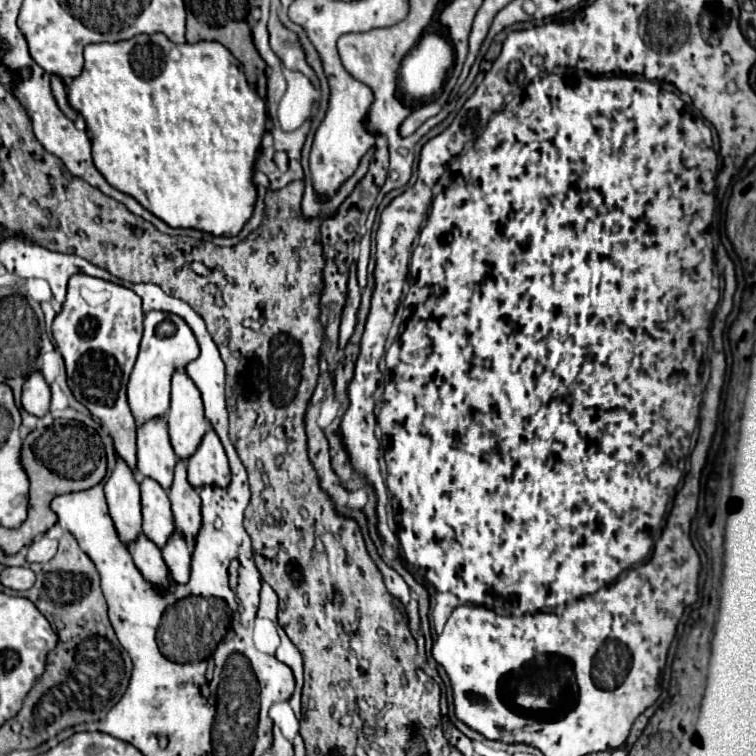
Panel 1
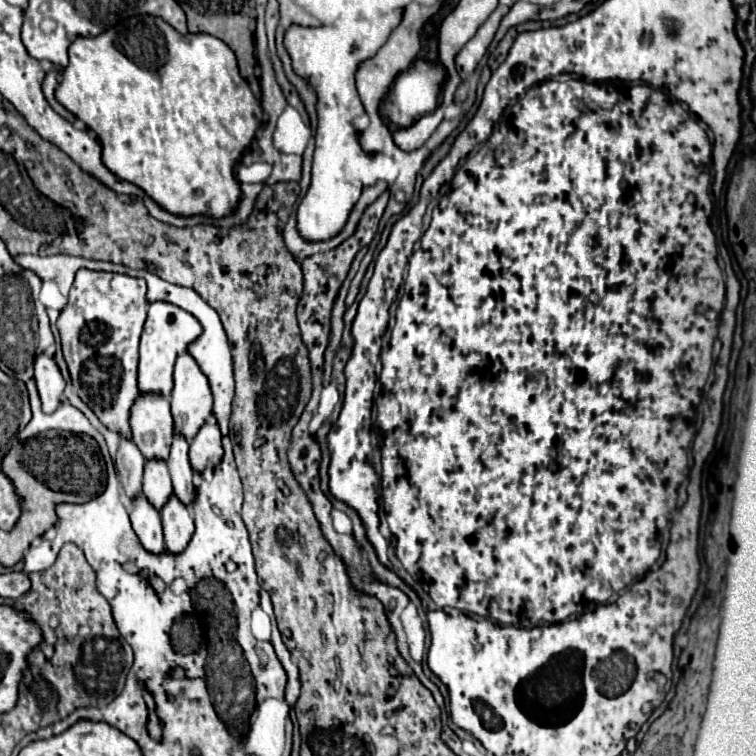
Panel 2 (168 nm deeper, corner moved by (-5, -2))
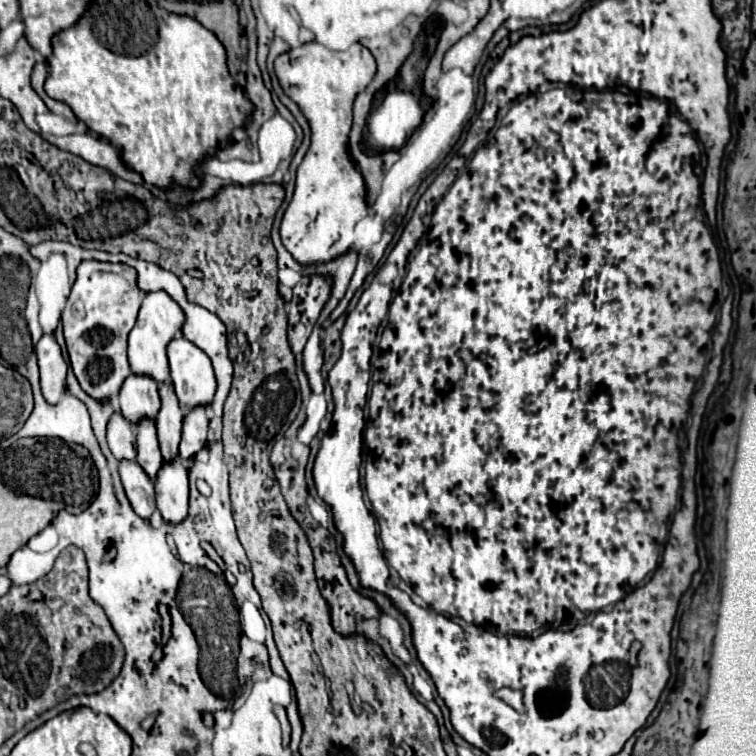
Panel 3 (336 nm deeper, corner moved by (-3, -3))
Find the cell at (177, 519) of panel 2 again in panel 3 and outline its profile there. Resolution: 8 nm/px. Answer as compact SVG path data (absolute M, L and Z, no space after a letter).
M180 457L164 461L156 475L156 503L162 517L170 523L180 523L188 511L188 471L180 463Z

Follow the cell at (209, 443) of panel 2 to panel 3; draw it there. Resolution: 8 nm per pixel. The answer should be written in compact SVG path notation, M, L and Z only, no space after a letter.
M202 405L192 407L182 423L182 441L180 441L180 457L190 459L194 457L208 439L208 417Z

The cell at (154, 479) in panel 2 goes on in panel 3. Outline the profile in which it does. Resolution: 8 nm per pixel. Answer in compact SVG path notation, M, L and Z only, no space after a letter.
M142 417L136 425L136 461L142 465L142 469L154 479L158 473L158 467L162 467L162 453L156 439L156 427L154 419Z

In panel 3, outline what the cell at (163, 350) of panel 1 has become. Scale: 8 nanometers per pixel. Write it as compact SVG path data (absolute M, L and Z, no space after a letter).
M166 291L146 293L140 313L138 313L138 319L136 319L136 325L132 327L132 331L128 335L128 361L130 361L132 371L142 371L142 375L150 375L158 383L166 381L170 377L166 345L182 329L182 323L184 323L182 309Z

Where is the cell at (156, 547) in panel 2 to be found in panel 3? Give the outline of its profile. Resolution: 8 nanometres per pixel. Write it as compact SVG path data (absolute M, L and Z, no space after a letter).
M130 459L120 461L120 477L126 489L126 495L132 503L132 509L140 517L150 519L150 515L156 509L152 479L146 475L146 471L136 461L130 461Z

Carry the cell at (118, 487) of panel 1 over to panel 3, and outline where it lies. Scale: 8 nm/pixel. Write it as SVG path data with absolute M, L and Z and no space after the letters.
M120 411L108 419L108 447L116 459L134 459L136 455L134 429Z

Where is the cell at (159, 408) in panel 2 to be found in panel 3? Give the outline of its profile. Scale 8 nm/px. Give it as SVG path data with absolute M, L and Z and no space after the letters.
M130 373L120 387L120 411L122 411L122 415L126 415L126 419L130 419L132 425L136 425L138 419L142 419L142 417L154 419L154 415L158 413L158 383L148 375Z

